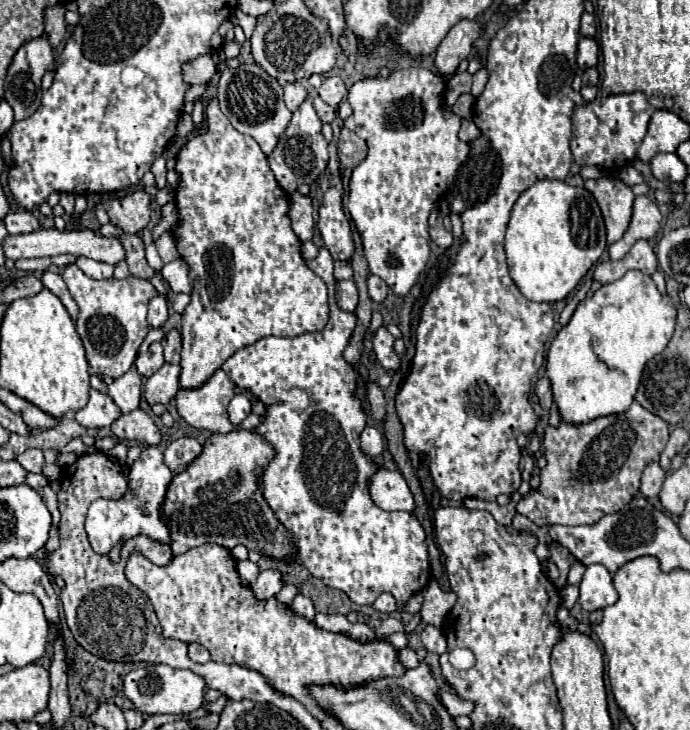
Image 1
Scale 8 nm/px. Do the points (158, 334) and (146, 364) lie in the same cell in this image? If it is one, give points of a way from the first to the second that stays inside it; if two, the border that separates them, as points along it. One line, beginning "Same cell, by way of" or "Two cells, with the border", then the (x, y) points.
Two cells, with the border (137, 356), (146, 354), (152, 342), (161, 342)

